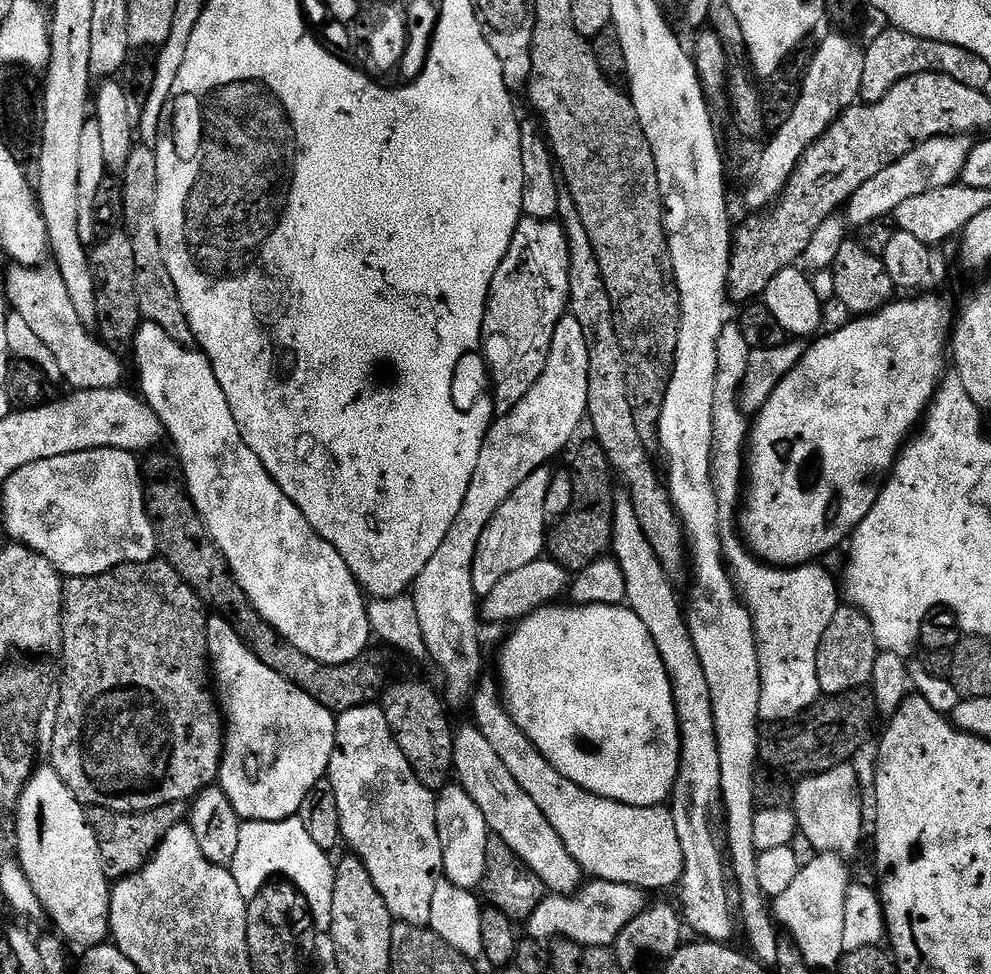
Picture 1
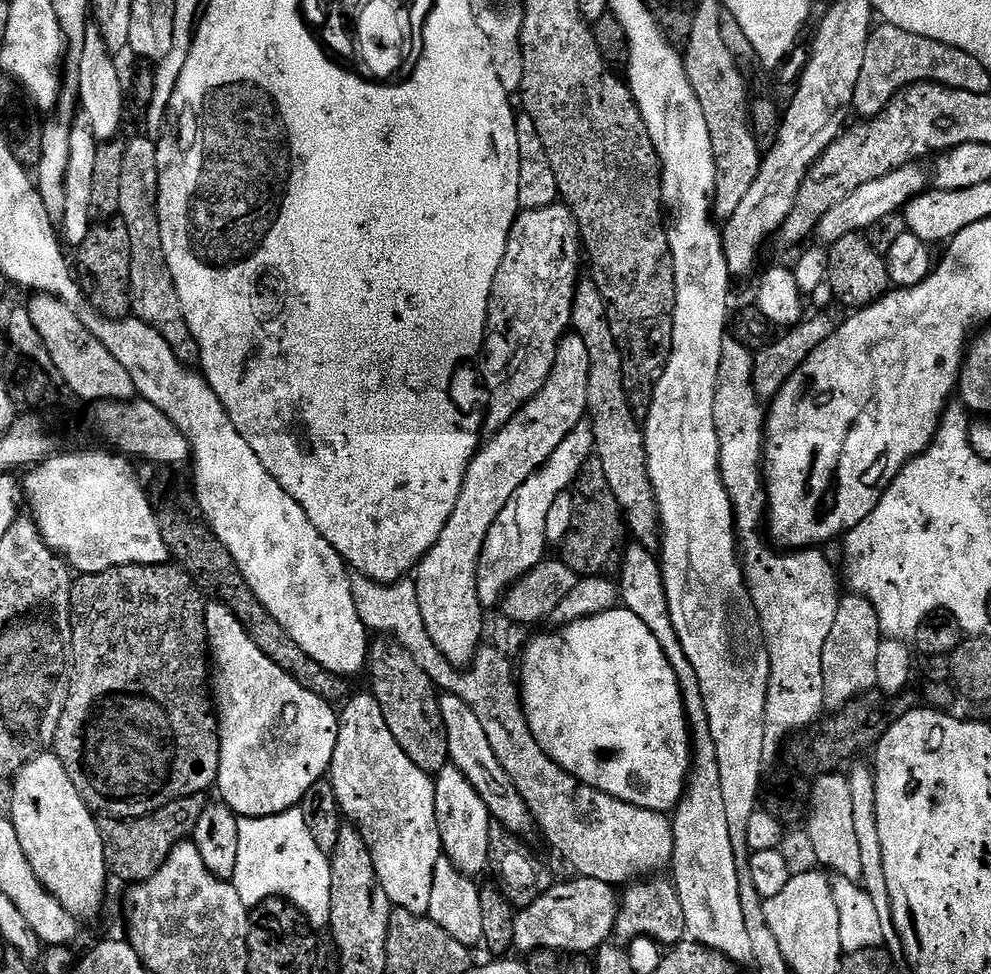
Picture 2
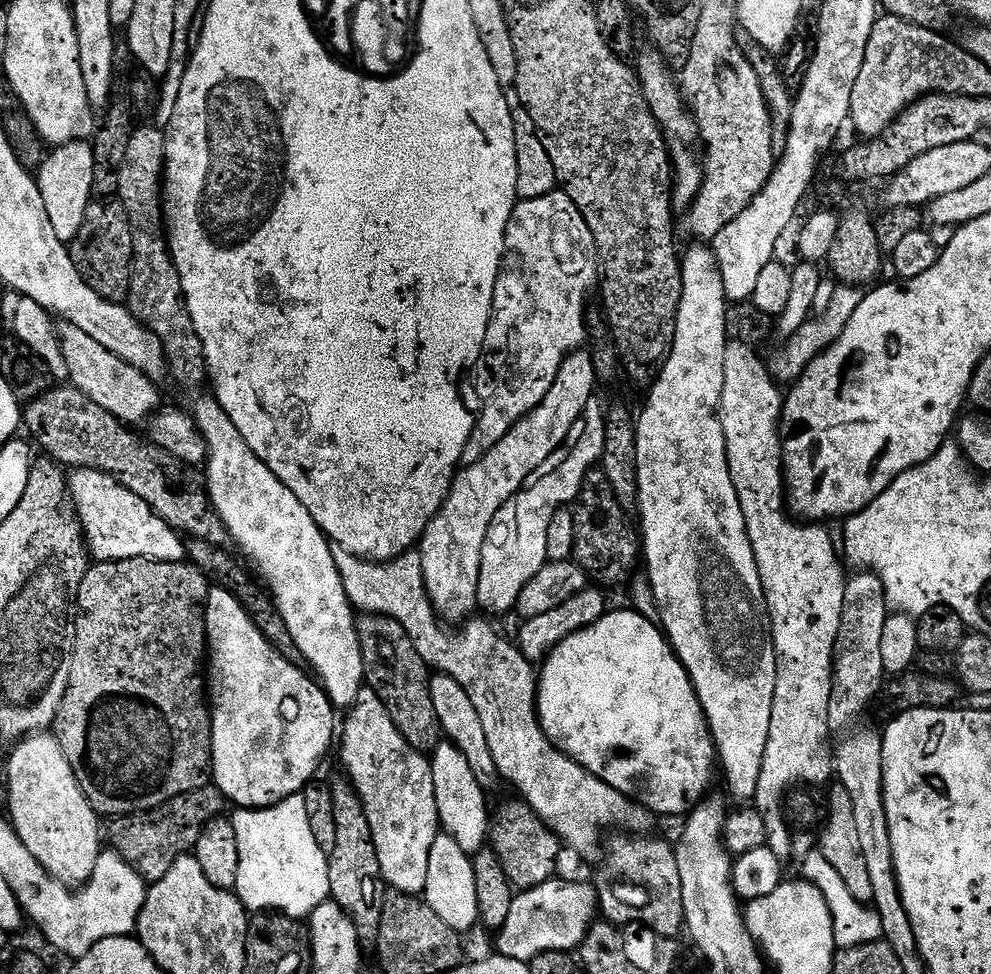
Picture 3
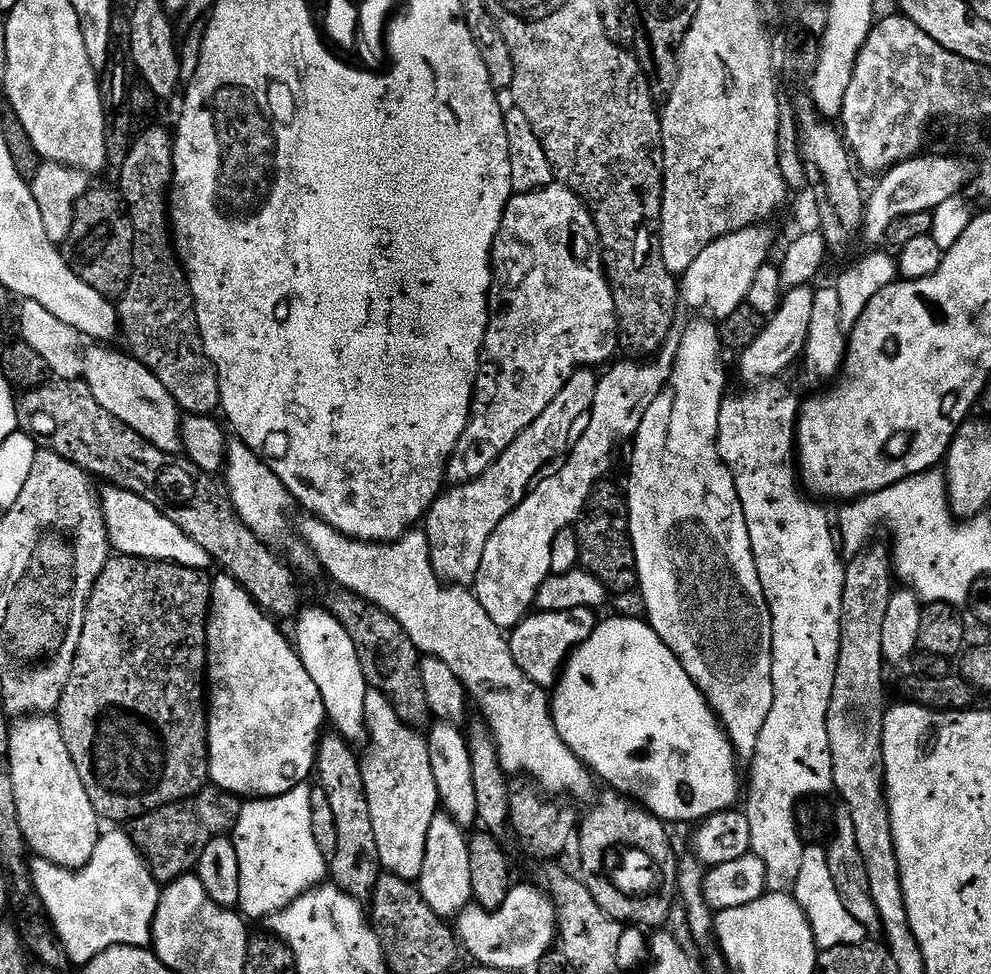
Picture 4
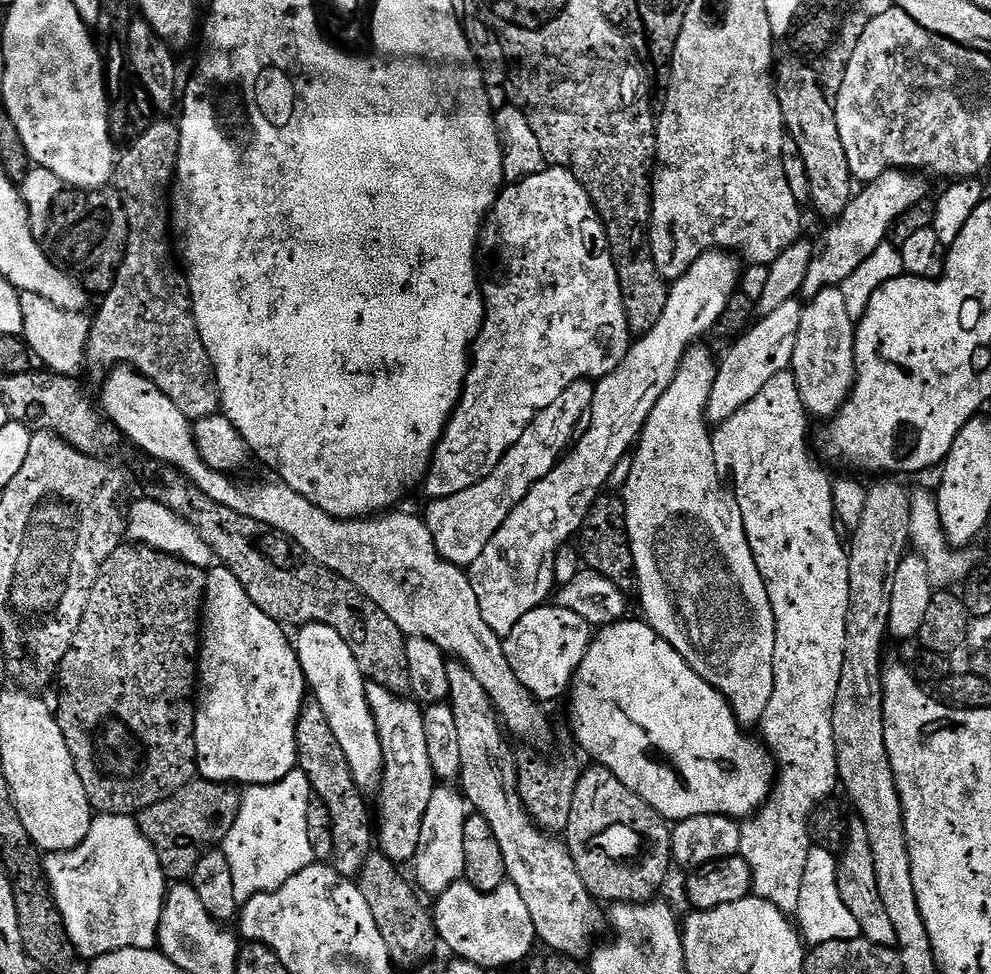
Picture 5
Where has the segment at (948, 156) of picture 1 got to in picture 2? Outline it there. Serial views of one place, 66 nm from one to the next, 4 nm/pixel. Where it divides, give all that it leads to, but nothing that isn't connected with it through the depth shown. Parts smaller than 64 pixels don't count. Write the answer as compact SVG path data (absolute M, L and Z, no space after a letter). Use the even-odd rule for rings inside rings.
M919 163L907 164L882 178L874 178L874 182L866 182L866 186L858 186L854 194L842 198L842 202L838 202L838 206L834 206L834 210L830 210L830 214L822 218L814 233L815 239L820 239L817 241L821 245L831 246L846 234L870 230L878 222L882 222L882 218L897 215L909 200L925 191L927 184L924 183L927 180L929 183L929 173L927 176L920 167Z

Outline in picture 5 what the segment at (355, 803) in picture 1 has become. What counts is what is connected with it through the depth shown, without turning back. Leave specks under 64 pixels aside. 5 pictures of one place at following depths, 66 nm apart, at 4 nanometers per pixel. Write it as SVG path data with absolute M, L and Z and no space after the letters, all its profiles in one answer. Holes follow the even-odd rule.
M368 684L368 705L376 718L386 757L384 774L378 785L378 848L400 866L404 866L407 860L408 863L415 861L416 851L420 848L422 818L426 814L426 806L430 806L432 791L438 787L438 779L427 753L421 705L415 699L404 699L408 698L391 692L389 688Z

